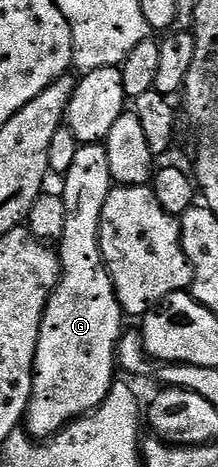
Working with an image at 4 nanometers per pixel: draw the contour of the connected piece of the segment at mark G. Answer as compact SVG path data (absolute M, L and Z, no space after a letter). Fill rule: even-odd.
M102 143L81 144L61 183L60 194L64 201L64 233L60 240L61 275L46 303L46 312L42 314L34 358L34 388L24 420L25 430L39 441L50 438L74 420L89 415L108 397L111 385L116 382L116 352L124 334L124 312L114 292L110 272L106 270L106 262L102 259L102 246L98 240L104 201L108 201L112 186L105 146Z

